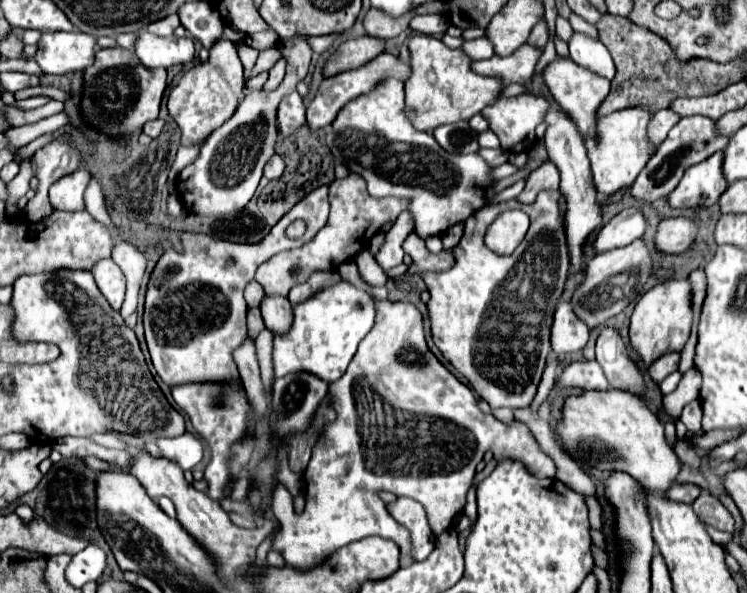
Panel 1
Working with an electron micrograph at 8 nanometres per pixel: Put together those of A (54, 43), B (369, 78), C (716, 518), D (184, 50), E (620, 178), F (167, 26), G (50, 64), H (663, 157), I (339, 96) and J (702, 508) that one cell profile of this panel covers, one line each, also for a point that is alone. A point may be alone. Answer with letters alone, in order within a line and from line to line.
A G
B I
C J
D
E
F
H

